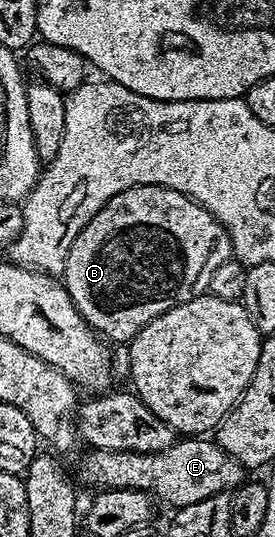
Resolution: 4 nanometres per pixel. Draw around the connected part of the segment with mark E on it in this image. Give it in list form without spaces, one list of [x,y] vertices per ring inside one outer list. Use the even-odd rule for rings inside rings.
[[[184,436],[172,442],[170,448],[162,452],[106,452],[105,450],[89,449],[88,455],[80,462],[80,478],[88,486],[96,486],[100,490],[117,490],[118,488],[130,488],[141,490],[152,495],[153,499],[165,502],[171,508],[198,504],[198,500],[206,500],[215,494],[231,492],[245,481],[246,470],[238,460],[228,455],[220,445],[208,436]]]

